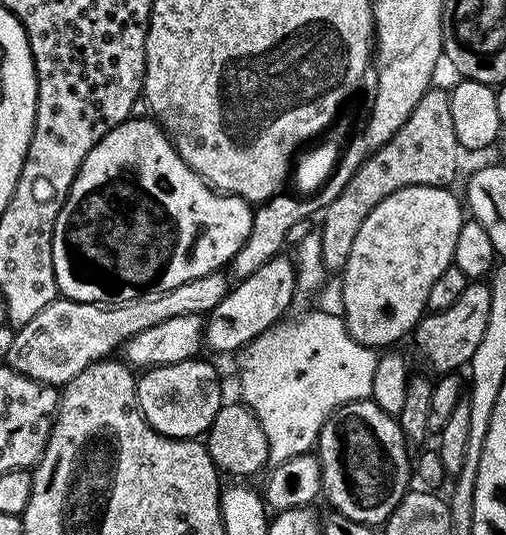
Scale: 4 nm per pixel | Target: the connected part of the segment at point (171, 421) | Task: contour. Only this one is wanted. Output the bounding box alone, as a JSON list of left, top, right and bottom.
[137,359,222,440]

